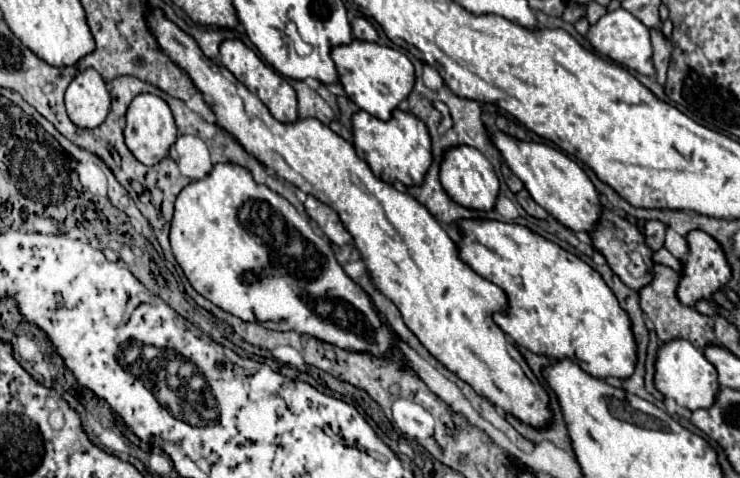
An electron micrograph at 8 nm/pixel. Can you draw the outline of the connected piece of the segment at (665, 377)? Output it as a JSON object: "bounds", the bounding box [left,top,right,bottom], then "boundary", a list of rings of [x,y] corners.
{"bounds":[655,340,721,412],"boundary":[[[673,340],[659,350],[659,358],[655,362],[655,386],[663,396],[673,398],[679,406],[685,406],[691,412],[711,408],[721,390],[715,366],[687,340]]]}

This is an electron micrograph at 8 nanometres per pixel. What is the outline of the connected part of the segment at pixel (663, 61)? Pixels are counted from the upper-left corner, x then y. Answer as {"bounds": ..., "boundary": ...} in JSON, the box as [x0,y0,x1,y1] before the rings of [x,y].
{"bounds":[651,30,673,84],"boundary":[[[651,30],[651,42],[653,42],[653,64],[655,64],[655,70],[657,70],[655,78],[657,78],[659,84],[665,84],[665,74],[667,74],[667,66],[669,66],[673,46],[657,30]]]}

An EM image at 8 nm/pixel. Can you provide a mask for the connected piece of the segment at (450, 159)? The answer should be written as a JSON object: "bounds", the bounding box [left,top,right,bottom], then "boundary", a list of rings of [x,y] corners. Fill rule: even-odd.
{"bounds":[441,146,499,212],"boundary":[[[471,146],[451,148],[445,154],[445,160],[441,164],[441,184],[455,204],[469,208],[469,210],[489,212],[495,208],[497,198],[499,198],[499,178],[495,174],[491,162],[479,150],[475,150]]]}

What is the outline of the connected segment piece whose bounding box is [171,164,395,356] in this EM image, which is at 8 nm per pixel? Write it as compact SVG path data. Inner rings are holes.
M215 164L209 176L181 190L171 222L171 248L191 286L215 306L245 322L271 322L277 324L277 330L295 330L351 352L383 356L391 354L395 346L393 332L379 320L371 298L335 260L329 240L315 232L309 220L283 196L257 184L251 172L237 164Z

